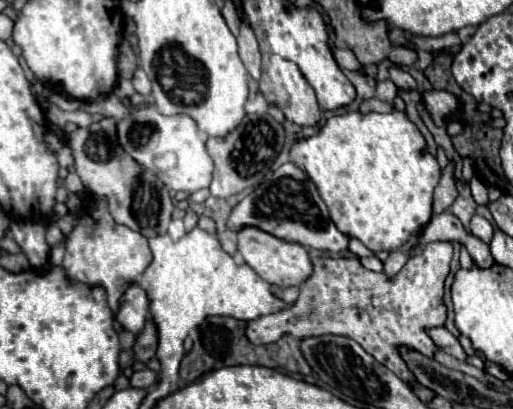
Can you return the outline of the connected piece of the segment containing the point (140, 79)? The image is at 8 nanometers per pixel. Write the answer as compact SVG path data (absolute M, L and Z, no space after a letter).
M137 69L131 81L133 81L133 87L135 87L137 93L141 93L141 95L149 95L151 93L151 83L149 83L149 77L145 75L143 69Z

